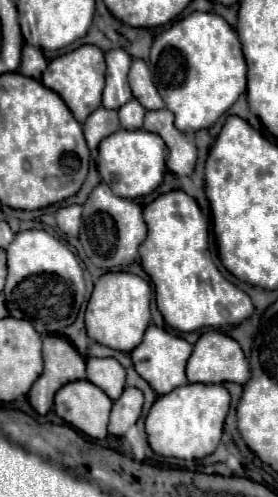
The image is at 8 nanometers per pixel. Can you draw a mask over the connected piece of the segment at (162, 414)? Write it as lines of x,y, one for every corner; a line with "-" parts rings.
186,383
172,393
160,395
146,417
146,433
150,447
164,457
202,459
210,455
222,437
226,413
230,409
230,393
224,385

